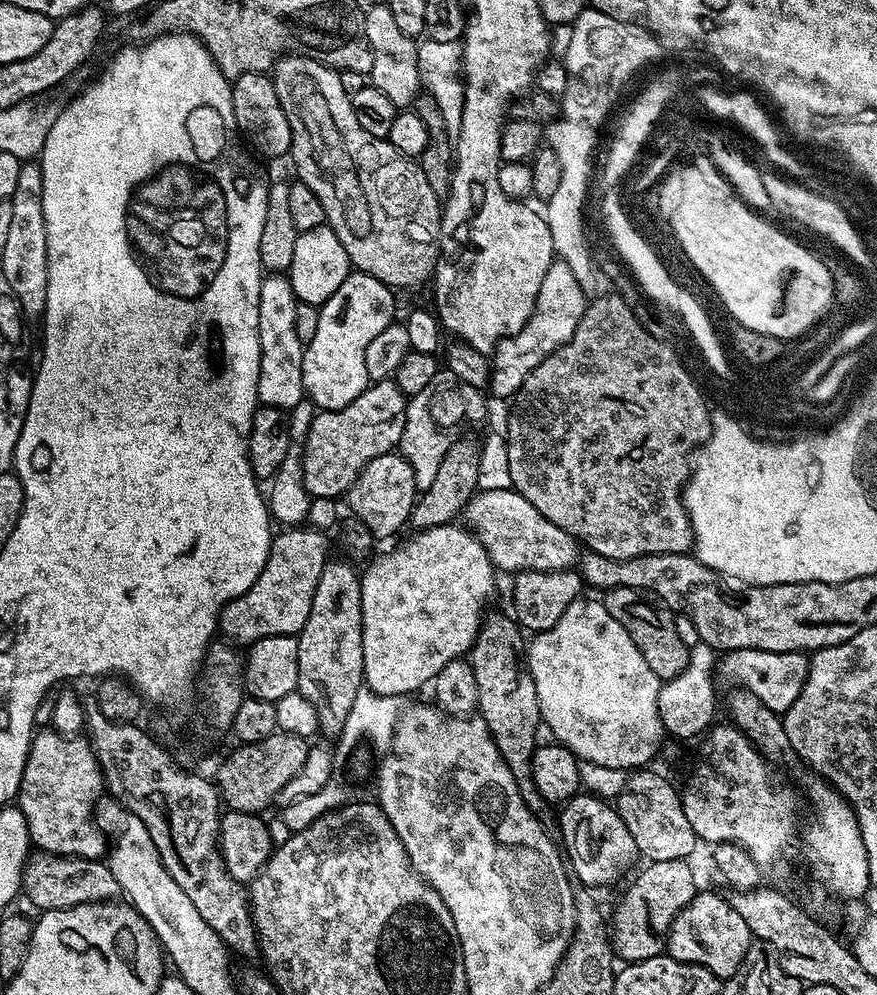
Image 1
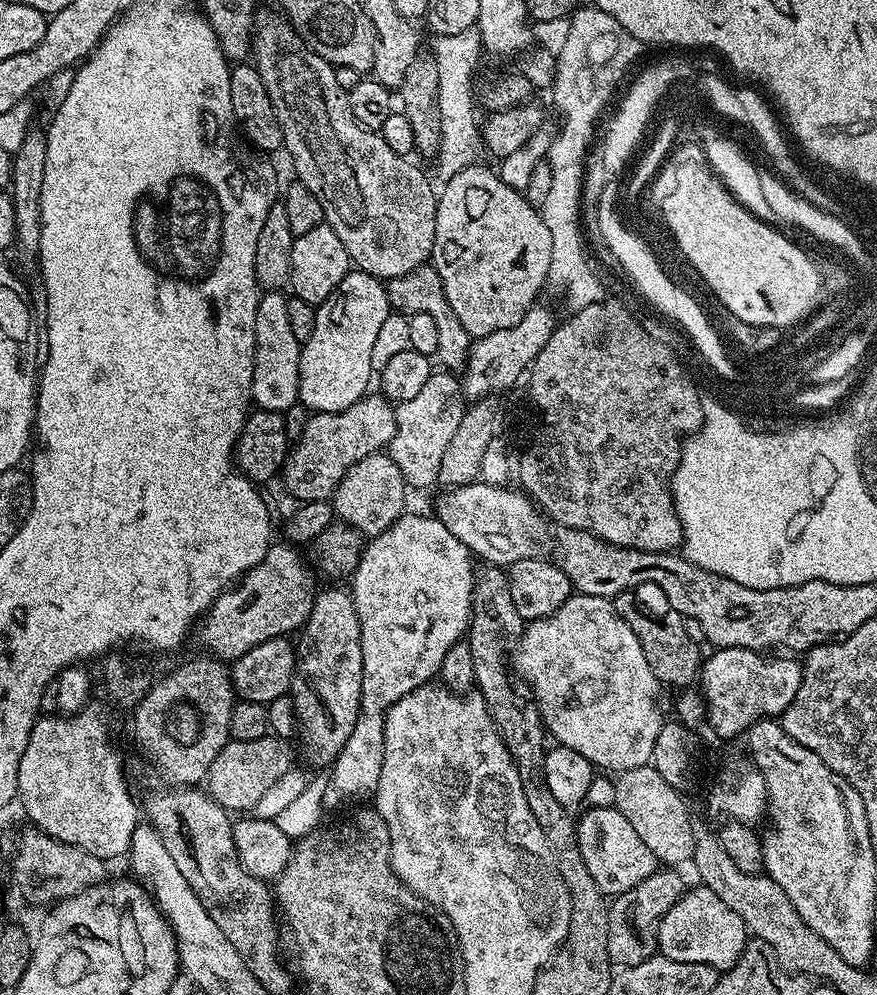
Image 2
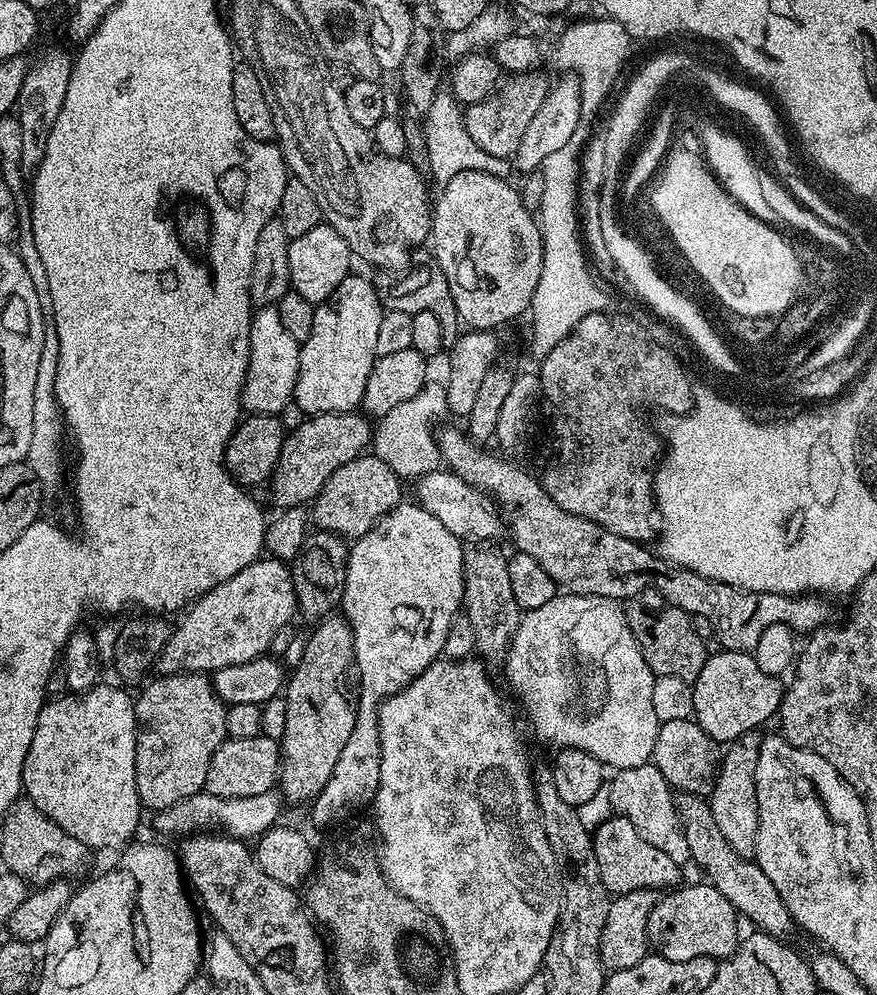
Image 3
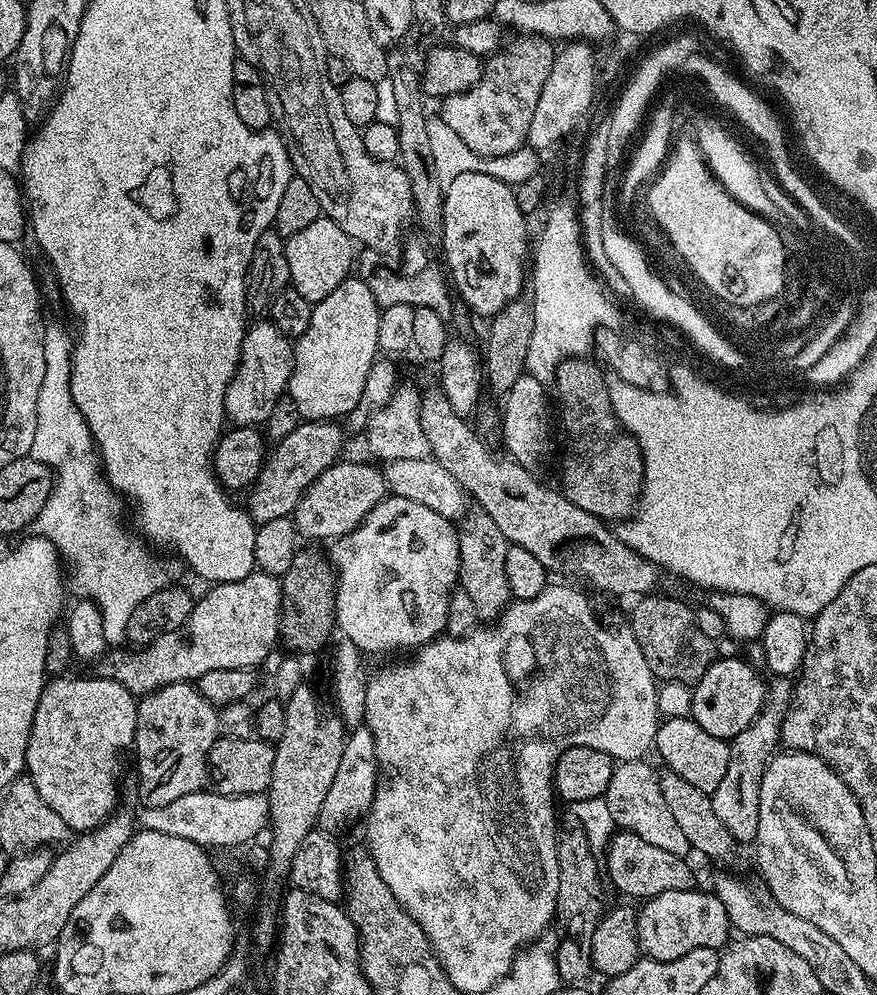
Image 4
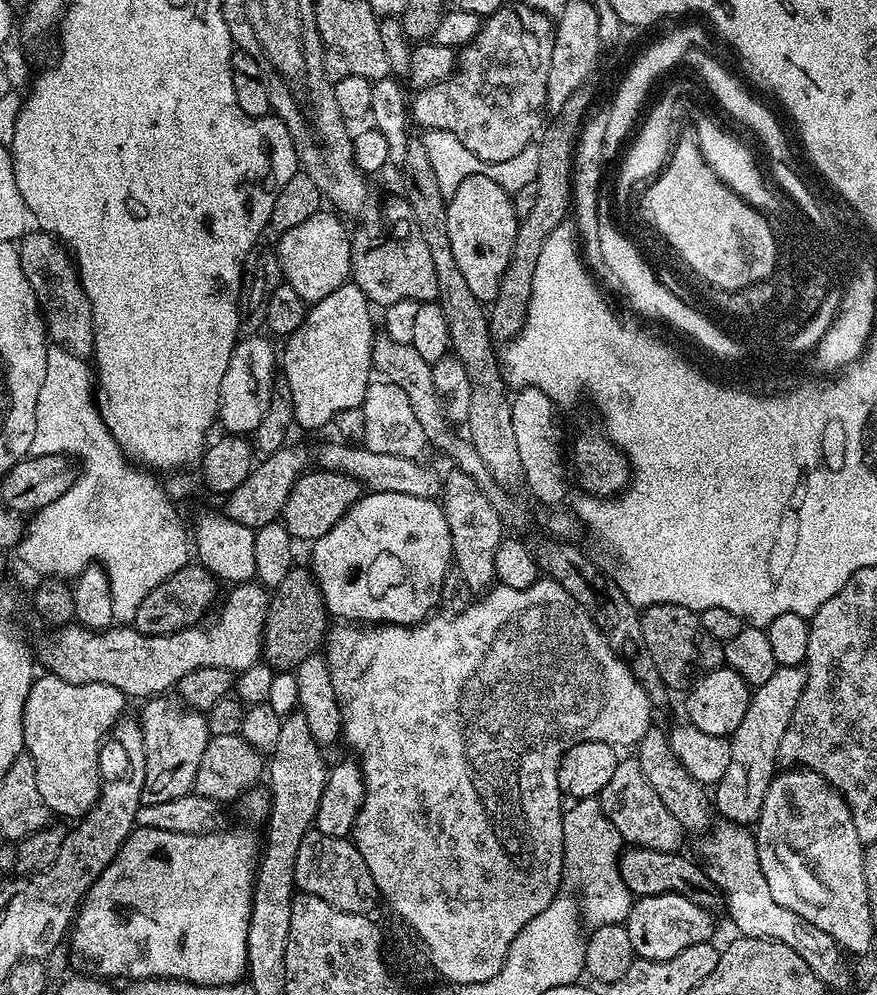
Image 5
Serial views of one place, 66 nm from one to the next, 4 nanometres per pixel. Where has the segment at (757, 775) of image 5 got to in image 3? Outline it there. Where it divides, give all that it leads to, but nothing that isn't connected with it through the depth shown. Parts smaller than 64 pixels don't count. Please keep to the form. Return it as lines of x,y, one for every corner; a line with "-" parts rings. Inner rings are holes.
747,732
727,745
728,753
723,753
715,774
710,803
714,822
726,837
726,842
739,854
751,857
756,851
758,838
758,802
756,801
756,771
761,737
756,732

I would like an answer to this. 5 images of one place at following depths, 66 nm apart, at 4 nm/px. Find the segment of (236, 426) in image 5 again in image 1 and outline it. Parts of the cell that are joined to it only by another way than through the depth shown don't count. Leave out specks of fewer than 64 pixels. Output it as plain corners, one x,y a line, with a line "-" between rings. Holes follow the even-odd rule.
268,274
260,281
260,301
258,302
258,334
260,335
260,373
258,374
259,403
269,408
291,410
298,402
305,399
302,382
302,358
304,345
301,344
297,332
294,331
294,310
297,306
296,295
290,286
287,275

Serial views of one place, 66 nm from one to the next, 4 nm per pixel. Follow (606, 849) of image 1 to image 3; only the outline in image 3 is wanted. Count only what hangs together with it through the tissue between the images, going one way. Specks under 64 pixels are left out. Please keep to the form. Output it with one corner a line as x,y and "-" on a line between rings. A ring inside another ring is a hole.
613,814
603,820
592,832
592,845
594,858
598,858
598,874
602,874
602,882
609,894
621,896
647,888
668,890
681,883
681,865
676,864
670,854
662,854
658,846
650,846
650,842
646,842
646,838
626,822
626,818

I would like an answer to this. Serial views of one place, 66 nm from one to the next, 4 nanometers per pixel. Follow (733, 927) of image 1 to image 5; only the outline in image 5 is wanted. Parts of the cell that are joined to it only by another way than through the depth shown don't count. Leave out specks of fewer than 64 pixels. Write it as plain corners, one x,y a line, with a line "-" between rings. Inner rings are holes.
673,892
633,899
626,921
632,951
642,960
673,960
675,956
682,954
682,950
707,944
713,939
712,916
709,909

